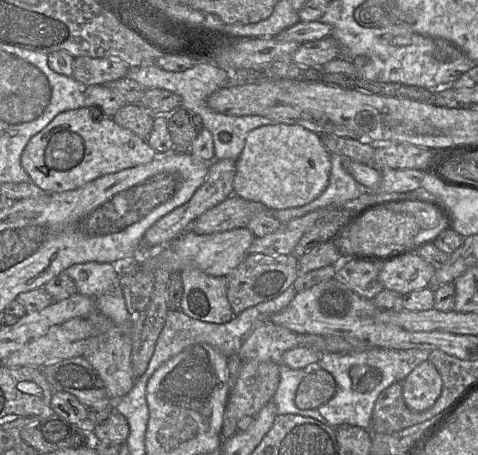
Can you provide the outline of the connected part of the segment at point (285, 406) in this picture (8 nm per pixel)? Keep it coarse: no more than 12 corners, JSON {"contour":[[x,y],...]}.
{"contour":[[279,368],[273,397],[278,415],[301,415],[326,424],[317,409],[299,409],[297,388],[310,369]]}

